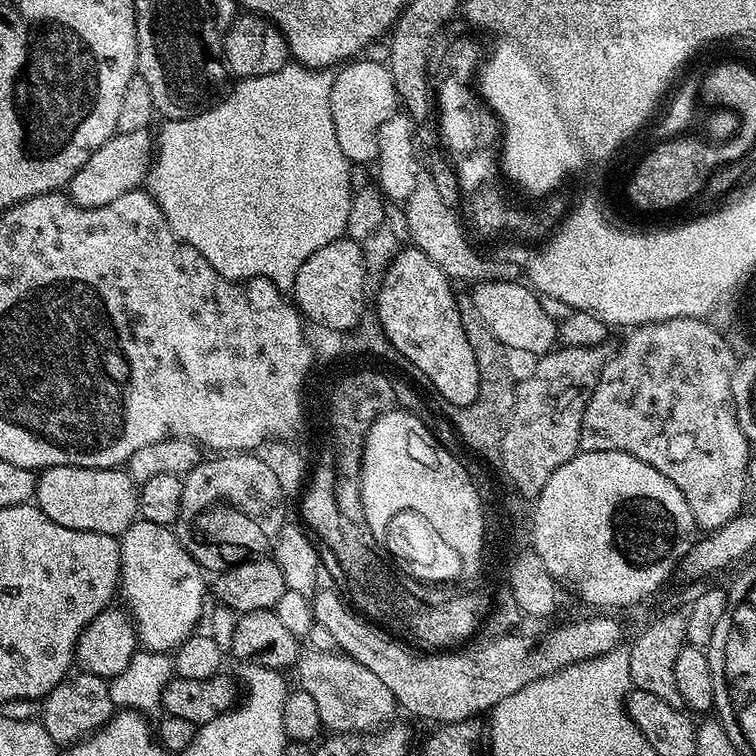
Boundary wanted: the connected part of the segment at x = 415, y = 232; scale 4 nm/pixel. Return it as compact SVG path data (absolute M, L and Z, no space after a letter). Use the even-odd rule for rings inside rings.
M420 178L417 186L414 187L414 194L410 194L403 201L404 220L408 223L408 236L411 243L430 262L438 265L448 279L453 282L459 280L472 280L471 282L483 282L486 280L496 280L496 268L492 264L480 264L481 253L474 245L468 241L465 225L458 215L457 209L453 205L442 202L442 197L438 194L438 186L430 178Z

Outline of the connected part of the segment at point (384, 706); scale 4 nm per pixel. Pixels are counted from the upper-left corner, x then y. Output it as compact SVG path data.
M339 651L308 652L301 655L294 672L300 675L299 687L318 706L318 718L329 733L374 732L397 719L398 705L394 694L371 670Z

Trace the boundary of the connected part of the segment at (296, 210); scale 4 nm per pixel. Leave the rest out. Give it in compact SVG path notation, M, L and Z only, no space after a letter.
M289 62L282 70L274 74L262 74L249 80L240 80L232 93L229 91L227 95L216 101L213 108L208 108L194 118L164 120L161 123L160 137L157 135L154 140L154 163L150 169L150 184L152 180L150 195L159 202L172 233L182 243L198 250L198 254L202 254L202 258L206 258L210 266L214 266L214 270L222 274L222 278L247 282L256 276L261 276L274 282L274 286L278 289L295 289L298 270L302 270L302 262L306 262L306 258L310 258L314 250L322 250L322 246L330 246L330 242L341 239L347 233L354 187L352 188L350 161L338 146L335 126L332 125L332 80L331 71L305 68L302 64Z

